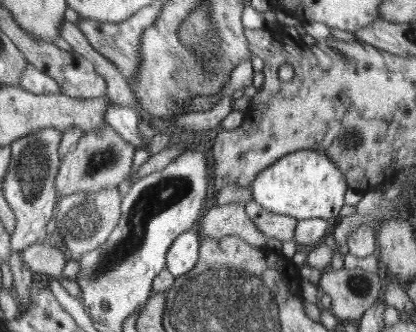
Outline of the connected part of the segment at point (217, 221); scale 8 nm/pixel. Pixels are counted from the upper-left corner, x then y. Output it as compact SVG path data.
M230 202L217 204L204 213L199 234L222 240L228 236L242 237L249 245L267 247L269 238L247 214L247 206Z

